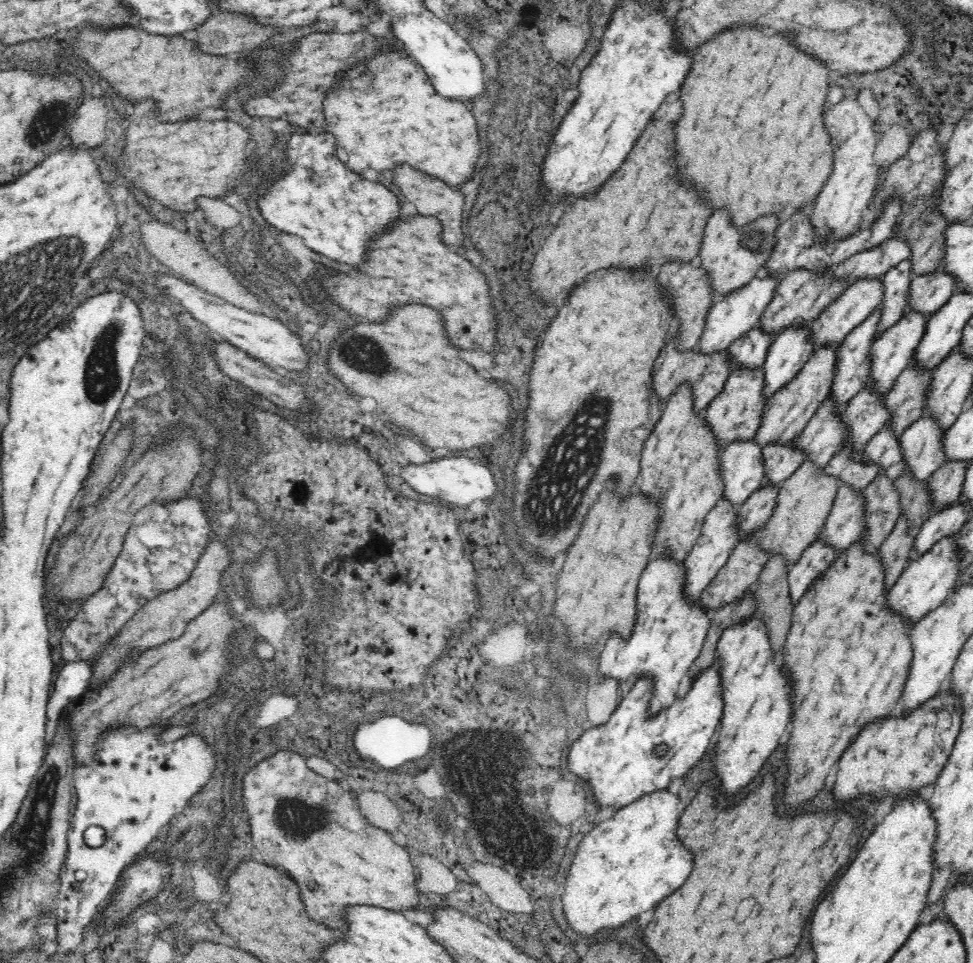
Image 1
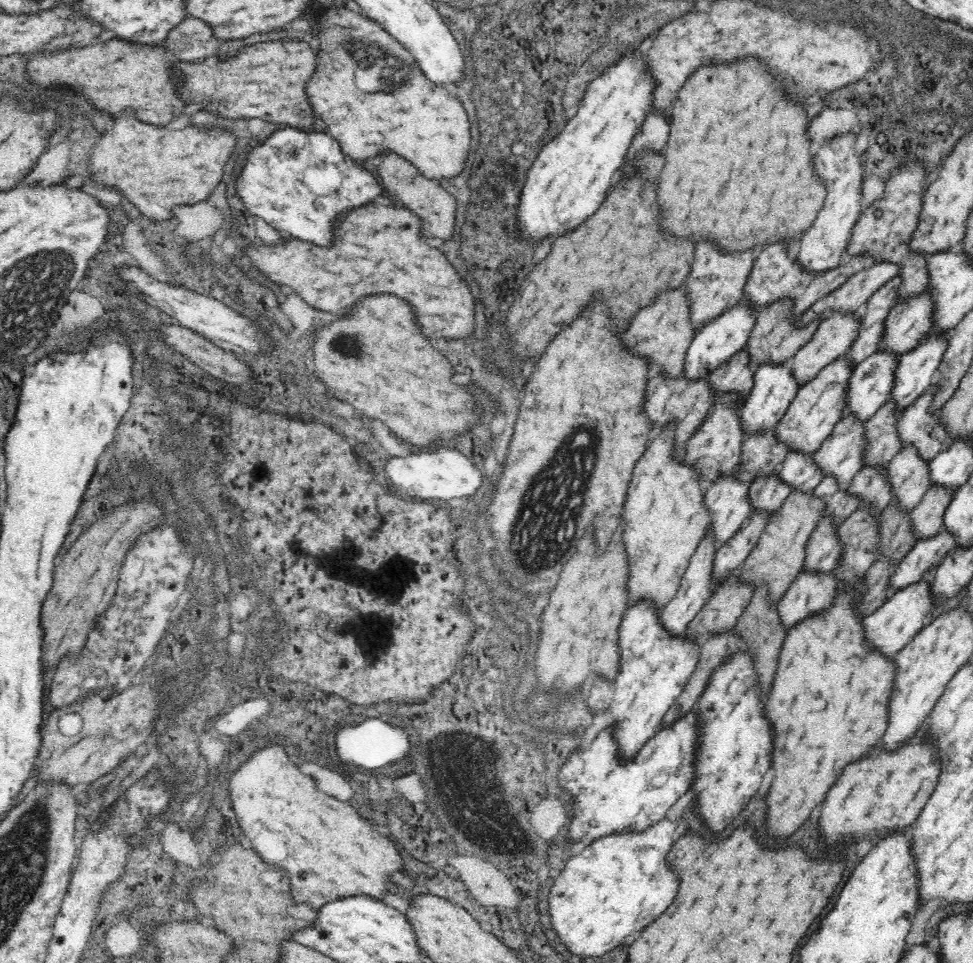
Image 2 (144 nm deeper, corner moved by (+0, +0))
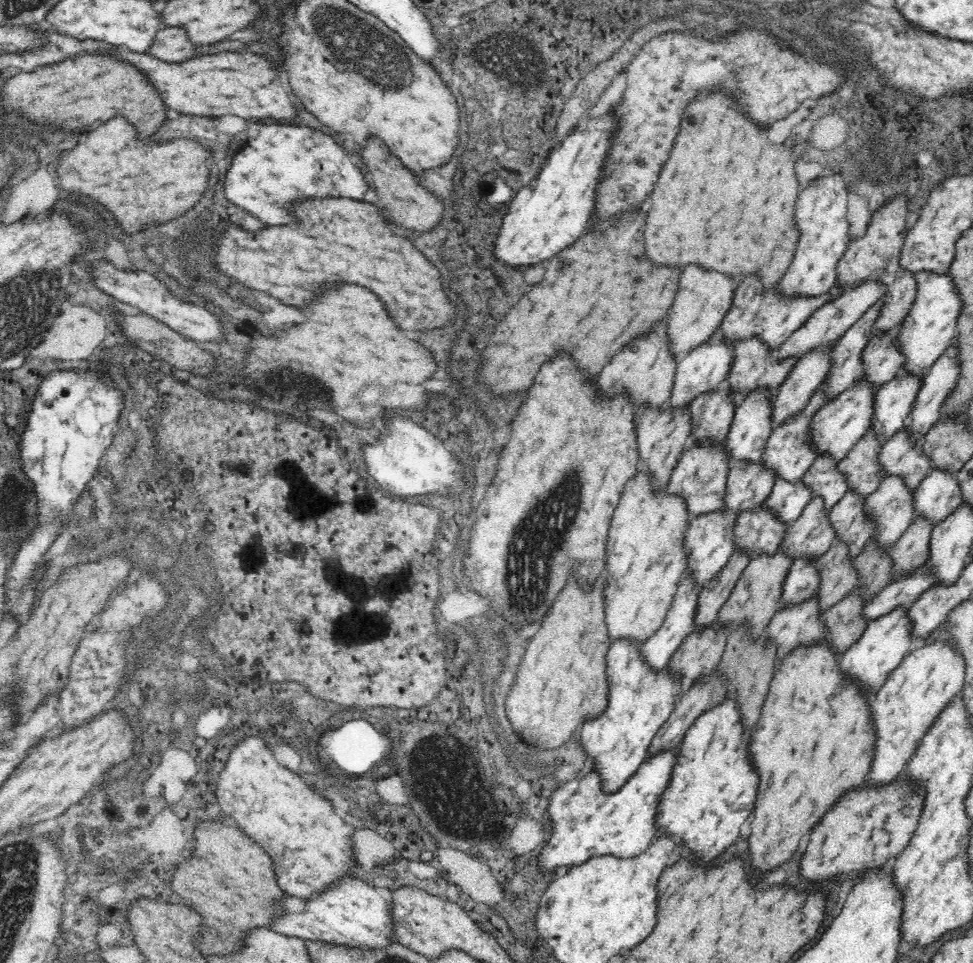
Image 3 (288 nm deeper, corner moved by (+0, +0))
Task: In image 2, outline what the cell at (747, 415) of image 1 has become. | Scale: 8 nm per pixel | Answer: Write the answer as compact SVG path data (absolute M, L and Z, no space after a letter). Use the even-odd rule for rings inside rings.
M734 390L718 396L710 410L710 416L700 424L696 434L686 442L686 460L690 464L696 464L696 468L702 474L700 480L704 480L706 486L712 480L716 480L722 472L730 472L732 468L742 464L742 446L748 436L746 436L746 430L742 428L740 412L742 412L746 400L748 400L748 396L742 396Z

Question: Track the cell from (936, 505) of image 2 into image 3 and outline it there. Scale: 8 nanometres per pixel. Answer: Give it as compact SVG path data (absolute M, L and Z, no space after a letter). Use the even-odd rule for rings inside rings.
M924 514L916 516L914 522L904 530L898 542L892 546L892 556L896 560L894 578L908 574L930 560L930 540L932 540L934 524L924 518Z

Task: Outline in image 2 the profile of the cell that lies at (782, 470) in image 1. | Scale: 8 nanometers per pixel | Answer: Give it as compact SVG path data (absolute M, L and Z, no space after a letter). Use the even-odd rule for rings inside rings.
M778 472L758 474L750 484L752 508L754 510L764 508L772 514L774 510L780 508L780 504L784 502L784 498L788 496L790 490L792 490L792 486L788 482L784 482Z

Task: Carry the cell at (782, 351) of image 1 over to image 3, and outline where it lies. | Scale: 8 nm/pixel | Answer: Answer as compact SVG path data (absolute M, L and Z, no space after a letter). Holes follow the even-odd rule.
M760 386L760 388L754 388L746 398L742 398L738 402L738 408L736 408L736 416L734 416L734 422L730 426L730 432L728 432L728 438L724 440L726 442L726 448L732 456L732 462L734 460L760 460L766 452L766 446L768 446L768 440L772 436L772 430L774 430L774 402L776 402L776 390L770 388L770 386Z

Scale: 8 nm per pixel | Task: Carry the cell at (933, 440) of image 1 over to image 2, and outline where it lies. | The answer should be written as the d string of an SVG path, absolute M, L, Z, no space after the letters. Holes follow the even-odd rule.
M906 444L888 464L888 478L900 506L912 512L924 492L932 486L930 460L922 458L914 444Z

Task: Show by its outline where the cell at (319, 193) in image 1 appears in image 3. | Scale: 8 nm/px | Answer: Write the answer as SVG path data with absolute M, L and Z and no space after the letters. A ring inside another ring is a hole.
M262 124L260 134L246 142L246 146L234 156L232 166L224 180L226 198L238 208L246 208L264 224L280 226L296 222L292 214L292 204L310 202L310 200L356 200L362 202L364 194L372 190L370 180L364 180L364 172L352 164L348 152L338 146L328 134L322 134L318 128L298 128L298 126L282 126L282 124Z

